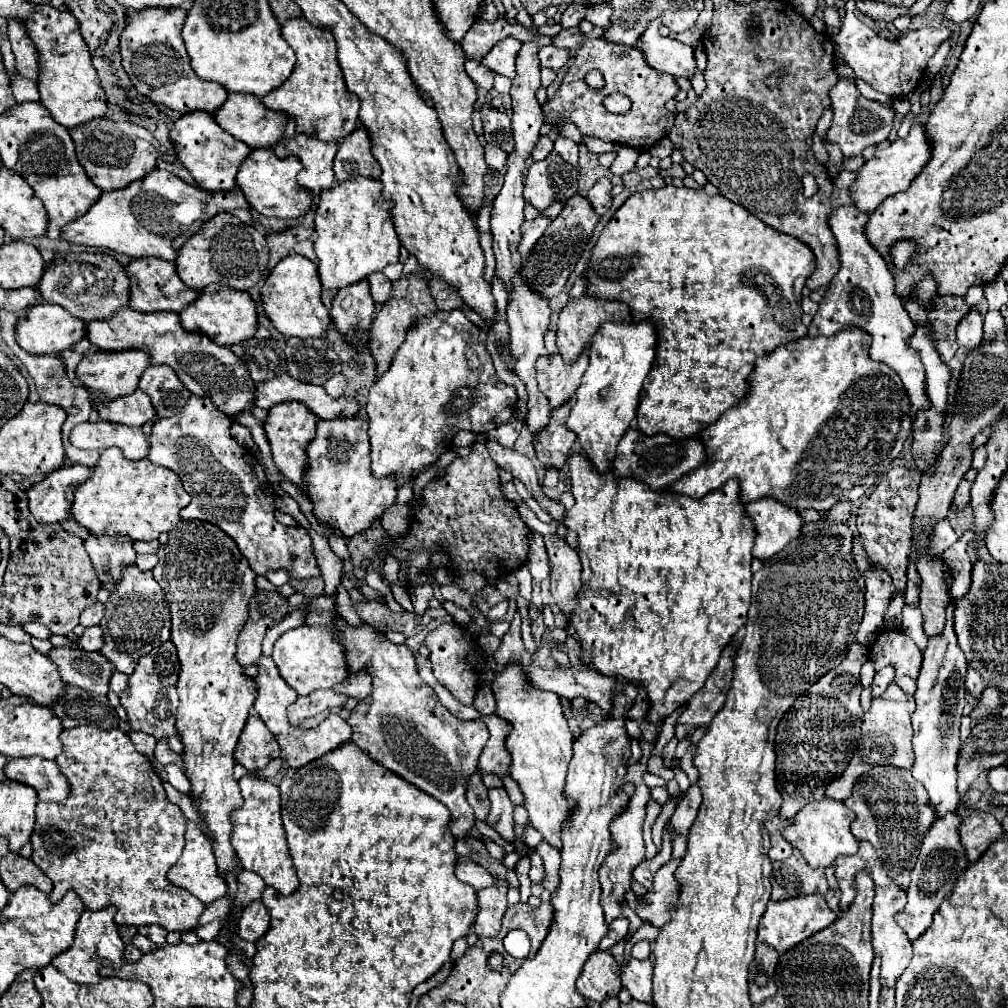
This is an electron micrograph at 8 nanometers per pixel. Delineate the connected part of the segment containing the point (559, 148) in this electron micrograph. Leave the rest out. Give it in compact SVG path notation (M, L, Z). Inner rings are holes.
M558 136L554 140L554 150L570 164L578 166L578 144L572 142L570 138L564 138L564 136Z

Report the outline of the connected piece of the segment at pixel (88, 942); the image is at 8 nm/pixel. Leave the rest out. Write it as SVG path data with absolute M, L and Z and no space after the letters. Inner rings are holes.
M108 906L108 908L102 908L98 912L84 910L80 920L78 920L78 926L76 926L72 946L68 950L60 952L52 960L52 966L56 966L72 982L78 982L78 984L98 984L102 980L100 974L98 974L98 970L101 967L114 966L114 968L120 968L125 965L125 944L122 942L120 934L118 934L116 924L114 924L116 912L118 912L116 906Z

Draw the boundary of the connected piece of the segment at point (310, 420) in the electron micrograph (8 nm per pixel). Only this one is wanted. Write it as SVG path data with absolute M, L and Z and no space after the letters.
M284 402L270 408L270 414L264 422L264 430L272 448L272 458L280 474L292 482L294 486L302 486L304 470L308 470L308 444L316 436L316 414L312 414L304 404L300 402Z

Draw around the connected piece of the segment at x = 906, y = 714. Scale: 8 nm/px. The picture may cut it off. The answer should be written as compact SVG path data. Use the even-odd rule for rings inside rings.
M892 682L880 698L872 698L870 710L862 718L862 736L858 740L858 748L856 748L848 768L842 772L842 776L830 782L830 786L826 790L826 798L832 798L832 800L848 798L858 776L864 774L866 770L874 768L876 764L910 768L914 764L912 726L910 726L912 712L914 712L914 698L910 694L904 694L900 690L900 686L896 686L896 682Z

